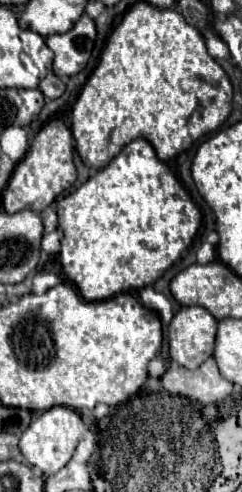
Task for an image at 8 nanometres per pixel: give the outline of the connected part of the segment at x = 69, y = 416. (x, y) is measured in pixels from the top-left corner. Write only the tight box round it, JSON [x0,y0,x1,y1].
[19,407,87,475]

